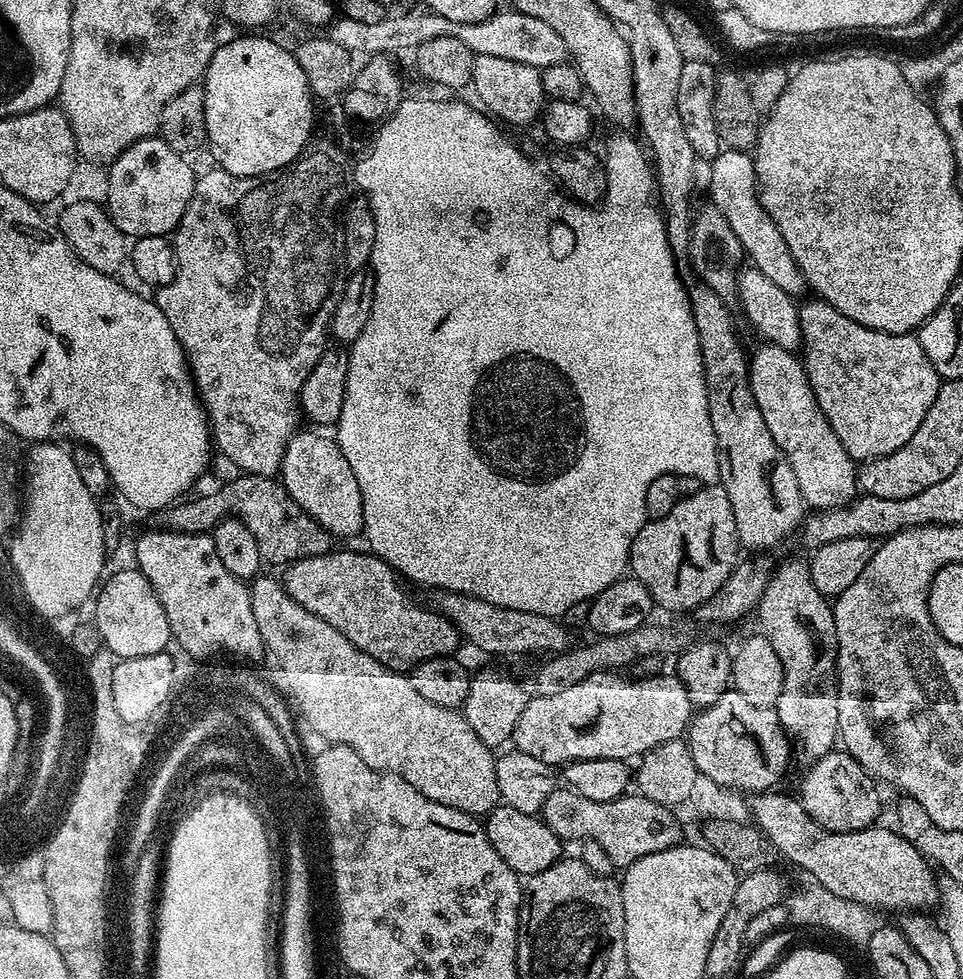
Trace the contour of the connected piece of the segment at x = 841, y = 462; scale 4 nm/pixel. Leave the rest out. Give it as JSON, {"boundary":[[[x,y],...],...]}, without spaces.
{"boundary":[[[760,342],[750,352],[748,377],[754,390],[754,402],[758,402],[766,427],[790,462],[794,478],[798,478],[798,490],[805,505],[812,510],[823,510],[850,503],[858,492],[857,461],[844,449],[838,434],[834,434],[822,414],[801,357],[777,344]]]}

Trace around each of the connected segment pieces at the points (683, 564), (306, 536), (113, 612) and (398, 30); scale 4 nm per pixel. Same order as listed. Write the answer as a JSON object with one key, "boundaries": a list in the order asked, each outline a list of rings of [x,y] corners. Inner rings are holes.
{"boundaries":[[[[701,486],[694,494],[681,496],[666,518],[649,519],[634,538],[628,568],[635,579],[648,587],[657,609],[695,610],[724,585],[741,559],[742,545],[734,522],[734,506],[730,506],[724,487],[715,487]]],[[[242,474],[236,481],[221,483],[213,492],[205,496],[196,496],[193,500],[185,499],[167,508],[151,513],[157,529],[166,532],[211,533],[221,520],[235,518],[240,520],[254,534],[258,550],[265,561],[279,566],[287,566],[301,556],[320,556],[333,551],[334,537],[327,532],[310,514],[306,514],[288,496],[283,483],[270,476]],[[276,483],[276,484],[275,484]],[[188,500],[188,501],[187,501]],[[185,503],[185,504],[184,504]]],[[[129,566],[125,572],[116,572],[107,580],[108,577],[95,597],[94,628],[103,640],[103,647],[120,660],[165,651],[172,640],[172,630],[166,622],[166,610],[162,610],[162,602],[158,602],[158,594],[148,579],[135,567]]],[[[431,10],[424,12],[408,12],[405,16],[385,15],[382,22],[354,22],[349,16],[341,15],[327,25],[328,39],[338,42],[342,50],[353,54],[397,54],[414,50],[422,42],[439,36],[453,36],[472,51],[473,57],[490,56],[492,58],[510,58],[510,62],[526,62],[526,66],[545,68],[548,65],[562,64],[569,59],[568,47],[542,22],[542,18],[534,18],[525,12],[515,10],[497,10],[482,22],[450,22],[450,18],[442,18],[442,14]]]]}

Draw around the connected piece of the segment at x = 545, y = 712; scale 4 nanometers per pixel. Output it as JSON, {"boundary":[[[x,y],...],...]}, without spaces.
{"boundary":[[[612,670],[595,672],[578,682],[578,686],[562,690],[562,694],[533,695],[512,730],[511,743],[515,751],[530,754],[530,758],[538,758],[538,762],[546,762],[553,766],[594,758],[614,758],[632,762],[660,744],[679,740],[687,733],[690,713],[694,706],[688,701],[688,691],[675,675],[652,676],[649,680],[623,680],[620,676],[623,675]]]}

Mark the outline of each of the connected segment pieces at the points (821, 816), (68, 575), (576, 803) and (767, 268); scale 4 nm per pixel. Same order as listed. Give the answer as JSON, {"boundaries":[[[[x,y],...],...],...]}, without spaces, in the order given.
{"boundaries":[[[[833,750],[809,768],[812,769],[805,774],[804,781],[800,784],[798,799],[806,814],[810,814],[810,818],[814,818],[814,822],[822,825],[827,832],[857,832],[863,828],[873,827],[879,821],[876,820],[880,816],[880,792],[876,789],[877,781],[853,756],[843,750]]],[[[36,442],[29,447],[32,449],[28,452],[28,505],[25,503],[22,508],[27,523],[24,524],[23,535],[17,540],[13,554],[14,565],[19,567],[32,600],[50,606],[47,612],[61,614],[65,608],[76,612],[73,604],[77,601],[84,604],[89,599],[88,595],[91,597],[97,591],[102,580],[100,571],[103,570],[106,560],[103,523],[100,521],[97,497],[92,496],[90,490],[86,490],[72,452],[64,447],[60,442]]],[[[567,786],[557,787],[550,798],[546,798],[542,809],[546,826],[554,830],[561,842],[598,842],[598,846],[606,850],[606,858],[610,858],[610,862],[620,870],[627,870],[631,864],[650,854],[677,847],[681,840],[676,814],[673,809],[658,802],[650,802],[650,798],[639,794],[625,794],[610,802],[590,802],[590,798],[582,798],[582,794]]],[[[730,148],[721,150],[715,160],[711,161],[709,168],[712,168],[708,172],[711,207],[717,208],[722,218],[730,222],[730,230],[734,230],[734,234],[740,239],[751,267],[762,270],[762,274],[766,274],[770,282],[786,290],[786,294],[794,298],[803,297],[809,291],[808,283],[798,262],[794,262],[794,254],[790,254],[790,246],[786,246],[786,238],[782,238],[782,230],[778,230],[778,226],[762,206],[760,189],[756,187],[755,159],[748,152]]]]}

